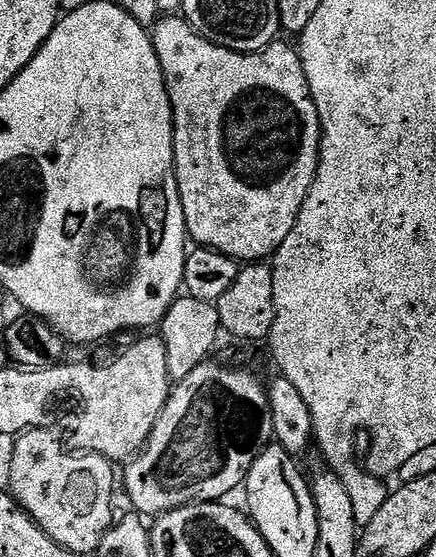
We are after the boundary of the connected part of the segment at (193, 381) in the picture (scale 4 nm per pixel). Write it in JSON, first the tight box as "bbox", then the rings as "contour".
{"bbox":[124,362,274,518],"contour":[[[206,362],[191,371],[187,378],[176,381],[172,385],[167,402],[163,406],[163,410],[159,414],[159,418],[155,422],[155,426],[151,430],[151,434],[147,438],[144,448],[124,465],[125,468],[125,492],[129,495],[129,500],[134,504],[136,511],[145,518],[156,518],[162,512],[170,512],[173,508],[181,508],[184,504],[196,504],[198,502],[221,502],[233,491],[240,489],[244,485],[245,480],[249,477],[251,466],[259,458],[259,454],[263,449],[269,447],[274,439],[272,428],[272,410],[269,405],[269,394],[267,391],[266,381],[261,381],[253,372],[248,372],[245,368],[228,368],[225,364],[213,364]]]}

